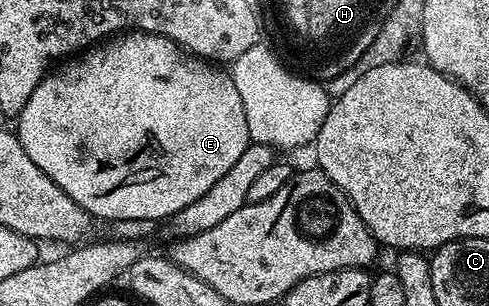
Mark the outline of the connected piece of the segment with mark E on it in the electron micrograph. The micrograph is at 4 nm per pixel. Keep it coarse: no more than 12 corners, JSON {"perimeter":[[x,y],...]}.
{"perimeter":[[158,33],[67,60],[16,118],[107,223],[165,222],[252,144],[225,68]]}

